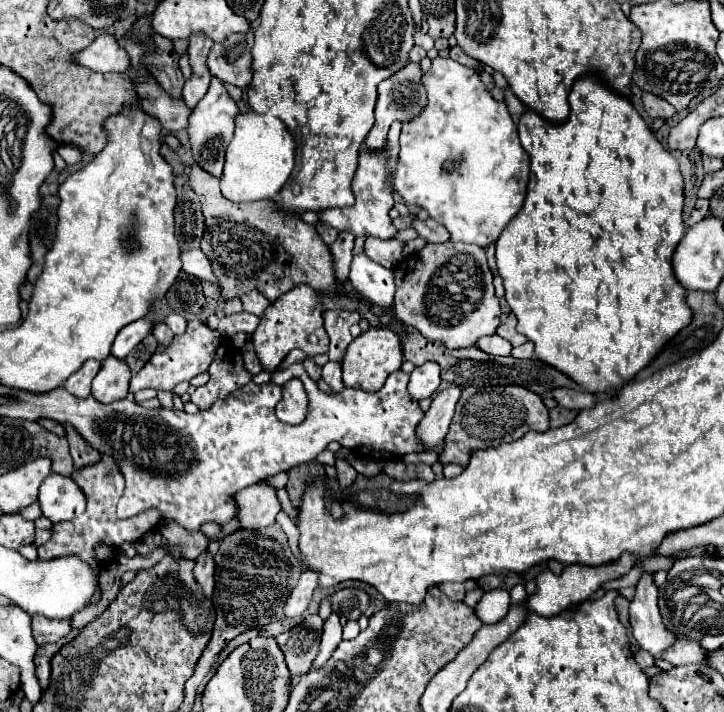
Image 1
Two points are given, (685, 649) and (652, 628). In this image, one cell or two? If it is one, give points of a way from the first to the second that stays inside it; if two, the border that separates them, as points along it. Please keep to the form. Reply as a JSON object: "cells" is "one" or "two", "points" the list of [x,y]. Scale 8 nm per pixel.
{"cells":"two","points":[[661,658],[661,653],[664,652],[665,649],[668,649],[669,645],[673,644],[673,641],[676,641],[681,637]]}

